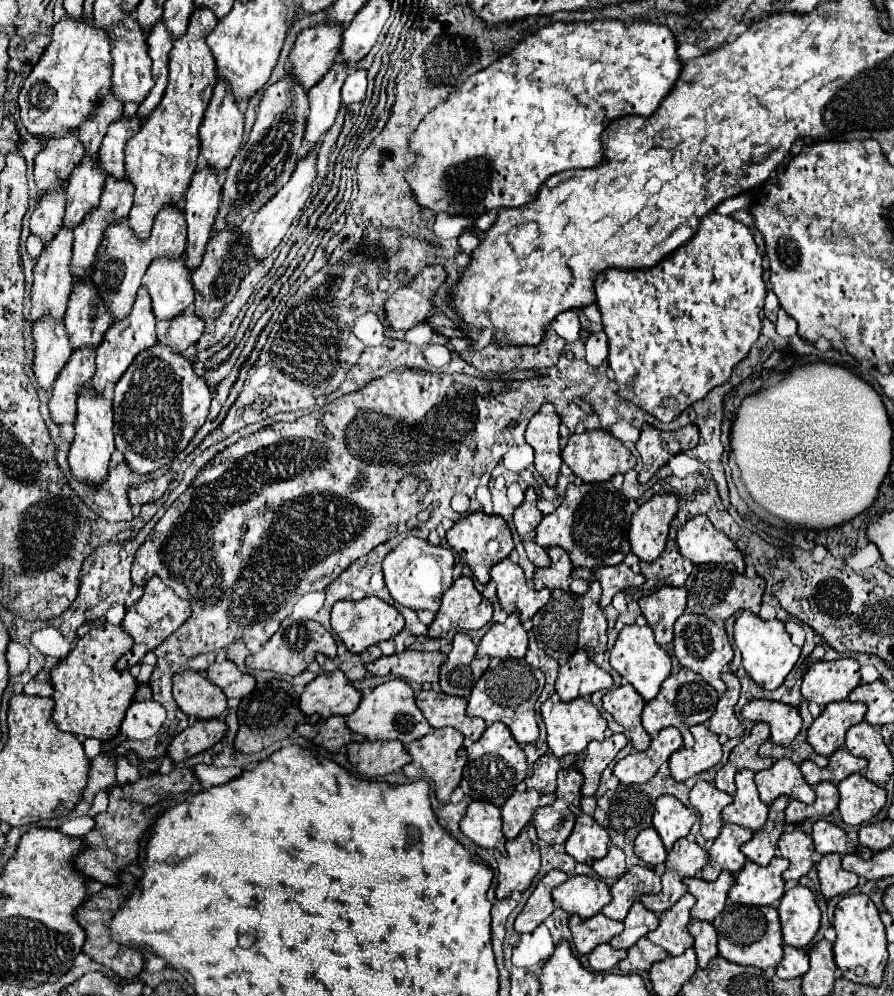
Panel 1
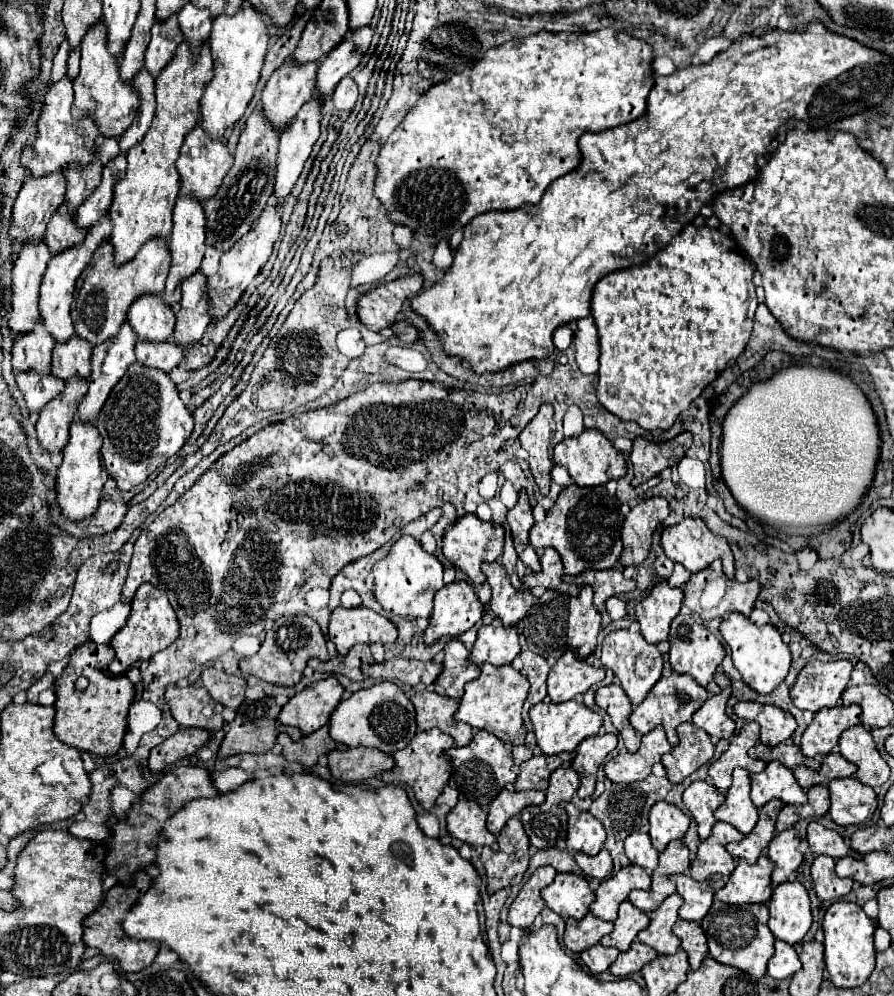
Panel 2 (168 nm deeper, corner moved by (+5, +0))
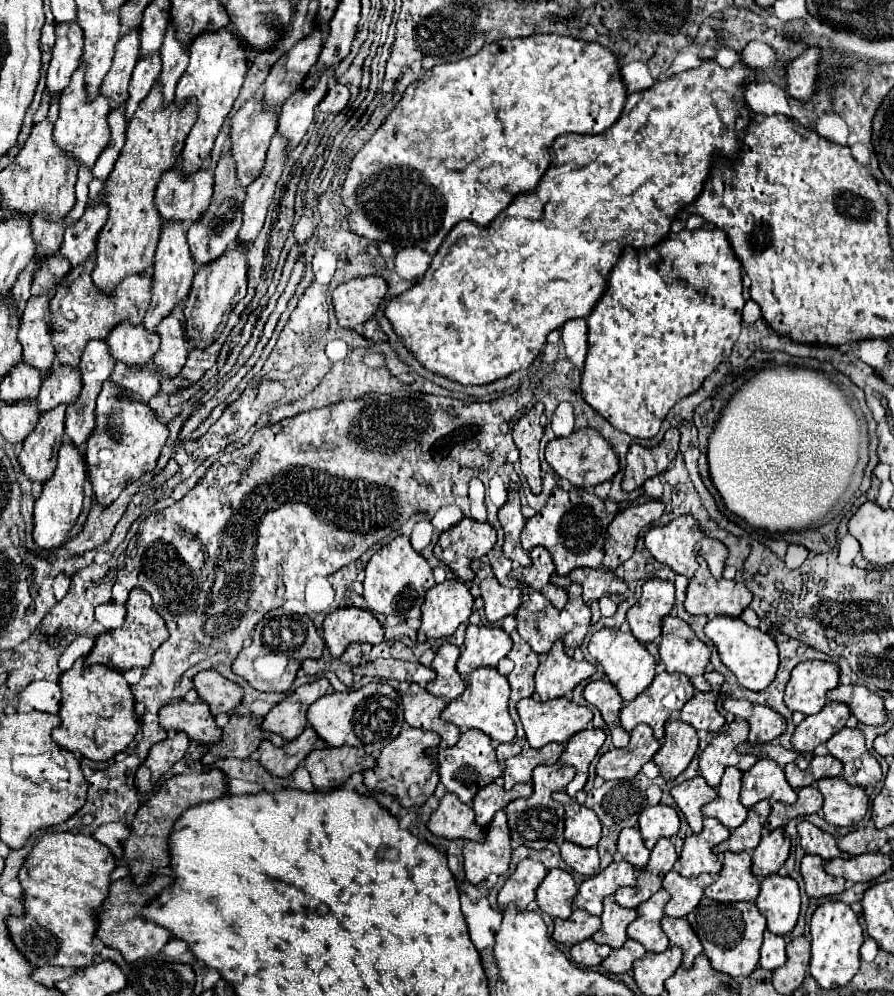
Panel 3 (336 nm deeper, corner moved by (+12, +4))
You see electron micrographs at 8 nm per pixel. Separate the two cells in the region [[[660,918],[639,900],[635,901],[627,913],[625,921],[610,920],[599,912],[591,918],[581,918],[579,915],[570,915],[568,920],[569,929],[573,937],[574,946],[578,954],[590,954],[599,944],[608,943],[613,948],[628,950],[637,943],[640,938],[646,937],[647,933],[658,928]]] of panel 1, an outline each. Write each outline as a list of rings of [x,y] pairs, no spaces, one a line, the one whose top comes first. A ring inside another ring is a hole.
[[[637,900],[631,905],[631,909],[623,921],[623,932],[612,937],[608,944],[611,944],[613,948],[628,950],[640,938],[646,937],[647,933],[658,928],[659,922],[658,915],[645,908],[645,905]]]
[[[599,912],[591,918],[581,918],[570,915],[569,929],[578,954],[590,954],[596,946],[609,943],[612,937],[618,936],[624,930],[623,921],[610,920]]]

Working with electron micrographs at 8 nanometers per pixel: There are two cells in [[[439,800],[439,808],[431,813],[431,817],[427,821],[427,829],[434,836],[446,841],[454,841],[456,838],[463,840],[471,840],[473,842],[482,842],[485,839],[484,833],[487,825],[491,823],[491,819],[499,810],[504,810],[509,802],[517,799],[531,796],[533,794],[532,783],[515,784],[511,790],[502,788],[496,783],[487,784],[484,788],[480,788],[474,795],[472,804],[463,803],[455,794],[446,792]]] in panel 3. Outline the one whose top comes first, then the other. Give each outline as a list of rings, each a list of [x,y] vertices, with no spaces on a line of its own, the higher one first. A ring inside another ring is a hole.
[[[496,783],[487,784],[477,791],[470,804],[475,813],[475,822],[486,829],[495,813],[504,810],[509,802],[519,797],[531,796],[531,794],[533,794],[532,783],[515,784],[511,790],[502,788]]]
[[[446,792],[439,800],[439,808],[431,813],[427,821],[427,829],[434,836],[446,841],[456,838],[482,842],[485,829],[475,822],[475,813],[470,804],[463,803],[455,794]]]

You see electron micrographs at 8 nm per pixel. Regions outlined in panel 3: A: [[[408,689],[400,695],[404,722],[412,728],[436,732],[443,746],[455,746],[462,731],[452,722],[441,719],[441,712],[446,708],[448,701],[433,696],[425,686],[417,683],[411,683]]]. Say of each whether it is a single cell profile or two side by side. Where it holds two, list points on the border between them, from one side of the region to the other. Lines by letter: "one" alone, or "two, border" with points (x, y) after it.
A: one

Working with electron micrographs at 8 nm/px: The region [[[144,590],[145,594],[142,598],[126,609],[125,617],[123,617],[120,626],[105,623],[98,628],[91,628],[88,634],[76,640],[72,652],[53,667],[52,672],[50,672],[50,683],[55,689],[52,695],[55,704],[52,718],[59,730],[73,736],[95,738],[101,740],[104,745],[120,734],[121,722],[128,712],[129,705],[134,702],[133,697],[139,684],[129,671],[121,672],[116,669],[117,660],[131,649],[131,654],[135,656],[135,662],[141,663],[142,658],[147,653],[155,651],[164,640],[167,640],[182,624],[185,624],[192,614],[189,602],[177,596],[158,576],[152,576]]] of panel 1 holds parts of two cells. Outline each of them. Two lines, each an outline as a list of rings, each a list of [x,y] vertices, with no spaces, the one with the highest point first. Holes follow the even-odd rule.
[[[152,576],[144,590],[142,598],[126,609],[120,624],[123,631],[132,638],[131,654],[135,656],[135,662],[139,663],[147,653],[155,651],[164,640],[185,624],[192,614],[189,602],[177,596],[158,576]]]
[[[105,623],[98,628],[93,627],[88,634],[79,637],[72,648],[72,652],[59,661],[50,672],[50,683],[53,684],[53,709],[52,718],[59,730],[73,736],[85,736],[95,738],[107,744],[113,737],[120,734],[121,722],[123,722],[129,705],[134,702],[133,697],[138,689],[138,682],[129,671],[118,671],[115,667],[119,660],[129,649],[133,647],[132,638],[123,631],[121,626],[112,626]]]

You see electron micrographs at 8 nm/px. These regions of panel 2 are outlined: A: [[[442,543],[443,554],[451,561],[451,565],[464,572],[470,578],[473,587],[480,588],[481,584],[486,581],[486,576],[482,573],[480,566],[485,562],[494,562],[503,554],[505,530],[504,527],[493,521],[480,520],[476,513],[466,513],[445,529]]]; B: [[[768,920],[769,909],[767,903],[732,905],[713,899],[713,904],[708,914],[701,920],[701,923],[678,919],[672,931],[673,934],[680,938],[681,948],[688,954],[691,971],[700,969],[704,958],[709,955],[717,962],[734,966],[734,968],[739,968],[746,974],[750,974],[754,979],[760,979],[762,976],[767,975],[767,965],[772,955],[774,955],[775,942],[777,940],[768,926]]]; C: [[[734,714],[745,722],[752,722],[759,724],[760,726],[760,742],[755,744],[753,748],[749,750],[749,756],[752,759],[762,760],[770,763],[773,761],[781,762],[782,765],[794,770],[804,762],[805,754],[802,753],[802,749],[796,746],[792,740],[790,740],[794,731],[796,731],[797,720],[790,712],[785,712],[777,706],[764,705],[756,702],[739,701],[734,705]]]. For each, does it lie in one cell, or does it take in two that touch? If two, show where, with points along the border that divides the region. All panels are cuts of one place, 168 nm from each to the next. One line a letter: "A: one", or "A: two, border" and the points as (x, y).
A: one
B: two, border (701, 923), (700, 926), (706, 937), (709, 954)
C: two, border (789, 739), (774, 745), (760, 742)

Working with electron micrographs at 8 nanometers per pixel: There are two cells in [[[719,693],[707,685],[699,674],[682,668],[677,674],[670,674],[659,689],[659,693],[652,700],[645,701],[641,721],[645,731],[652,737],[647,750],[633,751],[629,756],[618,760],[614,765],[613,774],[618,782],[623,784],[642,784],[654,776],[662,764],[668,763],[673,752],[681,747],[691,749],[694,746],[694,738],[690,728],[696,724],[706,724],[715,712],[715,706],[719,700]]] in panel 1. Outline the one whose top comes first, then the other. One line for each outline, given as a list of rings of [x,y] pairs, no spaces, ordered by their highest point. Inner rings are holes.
[[[682,668],[677,674],[670,674],[669,677],[659,689],[659,693],[652,700],[645,701],[641,721],[645,731],[650,734],[650,737],[657,736],[661,730],[668,727],[675,727],[681,732],[683,738],[683,747],[691,749],[694,746],[694,738],[691,735],[690,728],[696,724],[706,724],[709,718],[715,712],[715,706],[719,700],[719,693],[707,685],[699,674]]]
[[[675,727],[661,730],[653,736],[647,750],[633,751],[629,756],[618,760],[613,774],[623,784],[642,784],[654,776],[662,764],[668,763],[673,752],[683,747],[681,732]]]

